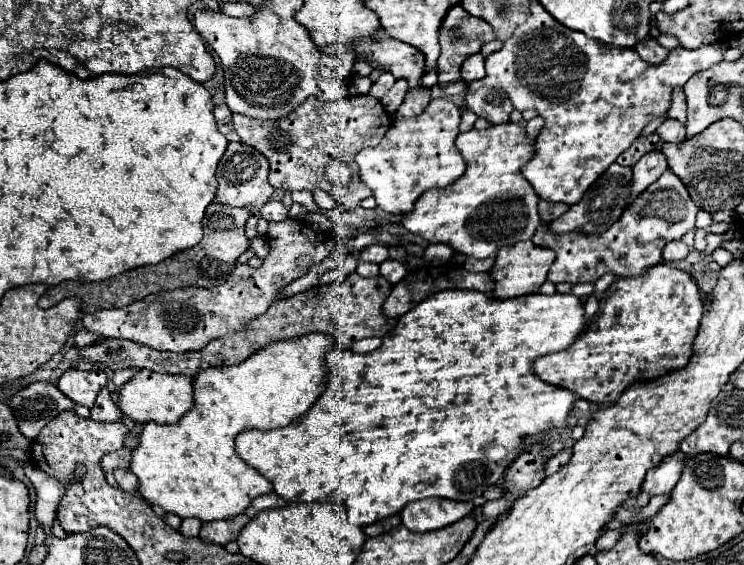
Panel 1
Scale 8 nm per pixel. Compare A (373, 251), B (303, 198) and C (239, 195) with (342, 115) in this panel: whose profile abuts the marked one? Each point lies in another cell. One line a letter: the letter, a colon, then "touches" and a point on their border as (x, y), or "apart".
A: apart
B: touches (301, 190)
C: touches (265, 157)

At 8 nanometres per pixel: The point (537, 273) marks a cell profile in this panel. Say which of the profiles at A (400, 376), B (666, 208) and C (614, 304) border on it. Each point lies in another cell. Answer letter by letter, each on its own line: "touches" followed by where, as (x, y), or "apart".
A: touches (513, 297)
B: touches (547, 247)
C: apart

